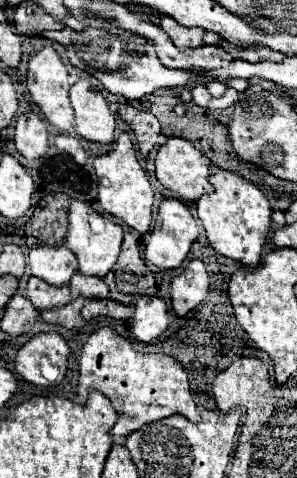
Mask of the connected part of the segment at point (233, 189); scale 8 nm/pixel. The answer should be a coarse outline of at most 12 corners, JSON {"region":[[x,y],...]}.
{"region":[[236,171],[196,203],[210,245],[256,267],[272,207]]}

